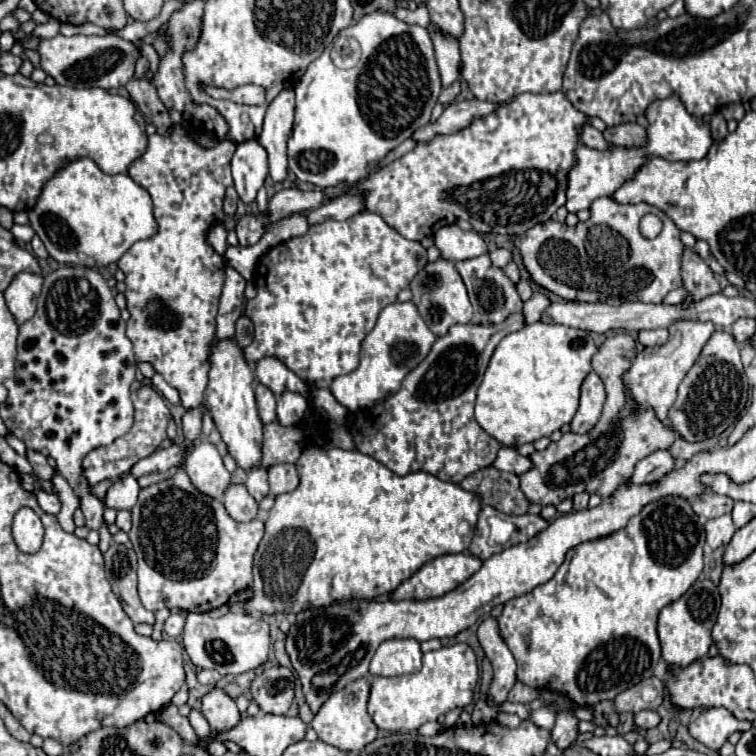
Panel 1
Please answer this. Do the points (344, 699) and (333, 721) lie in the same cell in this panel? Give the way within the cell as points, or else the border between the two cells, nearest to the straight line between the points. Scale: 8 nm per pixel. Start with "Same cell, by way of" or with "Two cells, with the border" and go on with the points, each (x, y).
Same cell, by way of (333, 707)

